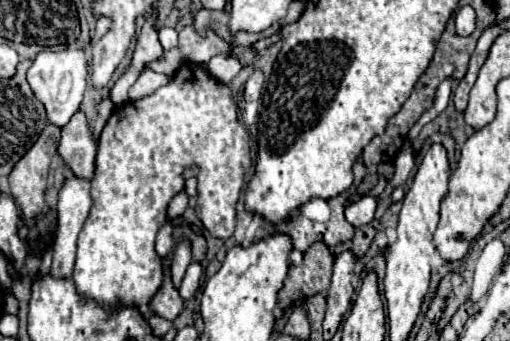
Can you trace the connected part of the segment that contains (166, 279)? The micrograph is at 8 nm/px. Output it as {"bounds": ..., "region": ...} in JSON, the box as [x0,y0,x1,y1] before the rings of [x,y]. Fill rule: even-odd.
{"bounds":[149,268,183,322],"region":[[[163,268],[163,284],[161,288],[157,290],[157,294],[151,298],[151,304],[149,304],[151,312],[173,322],[181,310],[183,310],[183,298],[179,296],[177,288],[171,284],[171,272],[169,268]]]}

